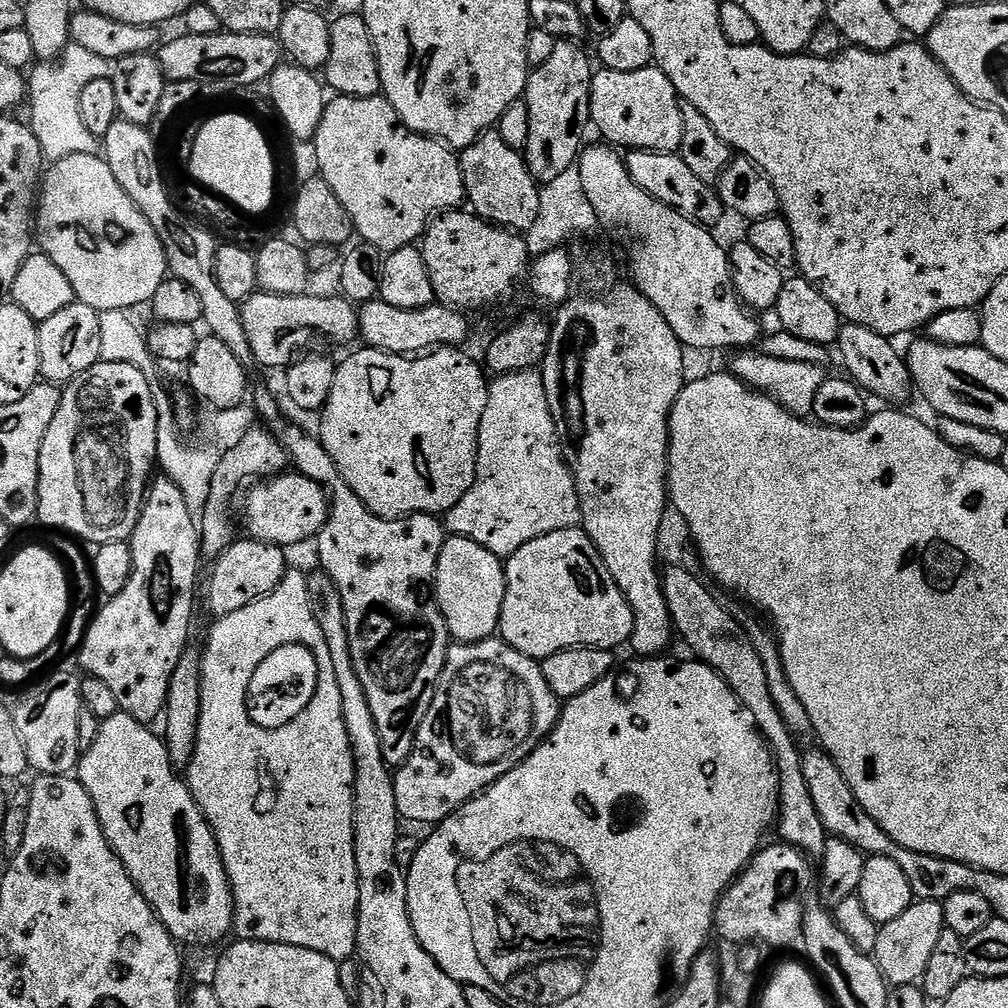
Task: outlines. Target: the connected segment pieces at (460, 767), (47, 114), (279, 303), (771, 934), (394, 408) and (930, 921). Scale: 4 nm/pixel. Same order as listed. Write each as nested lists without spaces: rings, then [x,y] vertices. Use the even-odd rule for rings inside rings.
[[[499,638],[479,640],[473,644],[453,643],[446,654],[446,662],[440,680],[436,683],[434,702],[430,706],[426,718],[422,718],[422,722],[418,726],[414,750],[408,755],[408,761],[399,765],[394,772],[394,794],[398,798],[398,810],[401,817],[405,821],[413,820],[416,824],[428,824],[427,826],[441,824],[447,816],[454,814],[466,802],[470,802],[494,782],[498,782],[498,778],[502,778],[510,770],[517,768],[539,744],[544,743],[546,737],[552,733],[556,723],[560,721],[561,711],[561,701],[557,700],[556,695],[550,690],[550,686],[546,686],[546,678],[542,674],[540,664],[530,659],[526,654],[514,650]]]
[[[69,43],[58,60],[56,63],[48,62],[43,66],[33,67],[27,77],[26,100],[29,105],[32,103],[32,133],[38,138],[38,146],[45,161],[55,162],[74,154],[97,155],[102,148],[101,141],[94,134],[90,134],[90,130],[86,130],[86,125],[78,114],[78,106],[74,102],[68,102],[64,108],[64,80],[83,82],[94,78],[109,78],[112,75],[112,64],[106,58],[98,58],[98,54],[73,43]]]
[[[257,290],[240,304],[242,327],[246,330],[246,338],[250,338],[252,358],[257,365],[260,363],[264,368],[287,369],[305,351],[303,348],[314,343],[319,336],[337,340],[340,344],[357,339],[360,321],[352,301],[341,299],[339,295],[312,295],[279,296]]]
[[[775,843],[761,847],[747,868],[729,884],[716,907],[715,935],[735,946],[752,946],[759,942],[772,948],[784,948],[801,939],[806,911],[804,899],[814,888],[814,868],[808,865],[809,857],[800,849],[792,844]]]
[[[445,346],[429,351],[427,354],[412,356],[396,356],[392,352],[383,352],[377,348],[361,347],[361,352],[342,359],[336,365],[334,374],[334,390],[330,390],[330,398],[324,403],[319,413],[320,432],[318,439],[326,454],[334,458],[334,466],[338,466],[338,474],[358,494],[358,498],[376,516],[384,520],[395,520],[405,516],[417,514],[447,514],[458,501],[470,490],[476,477],[476,463],[478,462],[478,430],[482,426],[482,414],[486,414],[488,401],[489,377],[485,369],[472,356],[460,352],[459,347]]]
[[[916,900],[894,922],[880,925],[878,946],[874,953],[876,965],[884,979],[892,986],[920,984],[926,974],[926,966],[944,929],[944,905],[941,902]]]

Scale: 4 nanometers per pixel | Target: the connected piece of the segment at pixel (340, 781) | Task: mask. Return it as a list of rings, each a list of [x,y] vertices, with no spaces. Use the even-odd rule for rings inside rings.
[[[289,570],[284,580],[270,594],[258,598],[258,602],[250,602],[250,606],[242,606],[242,610],[234,610],[234,614],[226,614],[215,621],[216,625],[208,632],[208,645],[202,648],[200,657],[200,677],[202,678],[202,710],[198,722],[198,742],[192,755],[192,761],[186,766],[186,783],[202,814],[208,819],[214,838],[218,842],[220,857],[228,875],[234,898],[234,918],[232,926],[235,935],[241,940],[261,940],[271,944],[289,944],[306,950],[314,950],[318,954],[326,954],[326,958],[337,962],[352,960],[356,954],[356,919],[360,905],[358,890],[358,866],[354,862],[354,778],[356,763],[352,753],[350,734],[346,734],[346,718],[342,718],[342,693],[338,687],[338,678],[334,674],[334,661],[330,659],[330,646],[326,646],[326,638],[318,626],[318,618],[314,618],[314,610],[310,606],[310,586],[305,573]],[[301,644],[313,652],[317,660],[317,692],[310,704],[292,722],[281,729],[268,730],[256,726],[247,713],[247,691],[254,672],[260,663],[265,662],[274,650],[279,647]]]

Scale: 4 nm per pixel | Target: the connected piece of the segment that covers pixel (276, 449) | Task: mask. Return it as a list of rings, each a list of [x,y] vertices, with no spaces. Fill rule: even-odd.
[[[260,426],[252,428],[243,438],[237,447],[224,452],[220,456],[220,464],[214,474],[213,485],[210,488],[210,498],[206,502],[203,515],[199,517],[200,525],[200,550],[205,557],[219,557],[221,552],[225,552],[237,539],[236,524],[232,521],[232,495],[240,488],[243,480],[248,480],[251,476],[256,478],[271,478],[281,475],[286,468],[286,453],[281,441],[276,440],[268,432],[263,432]]]

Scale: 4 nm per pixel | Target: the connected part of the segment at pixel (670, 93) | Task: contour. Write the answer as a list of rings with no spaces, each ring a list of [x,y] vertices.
[[[655,66],[642,70],[610,70],[601,67],[592,78],[590,94],[591,123],[601,132],[609,145],[620,150],[643,150],[645,152],[679,153],[682,142],[682,110],[681,99],[676,95],[676,88],[666,78],[664,71]]]

